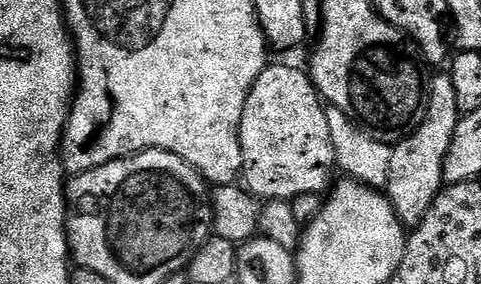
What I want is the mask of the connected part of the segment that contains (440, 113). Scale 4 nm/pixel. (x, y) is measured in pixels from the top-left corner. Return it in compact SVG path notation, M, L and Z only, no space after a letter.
M437 71L432 74L427 85L427 115L423 123L410 137L404 137L393 146L391 155L391 175L387 186L387 196L401 224L416 227L427 215L435 199L445 185L443 163L447 159L447 150L451 148L451 139L455 139L455 127L463 114L459 111L459 102L455 96L455 86L451 84L448 72Z

